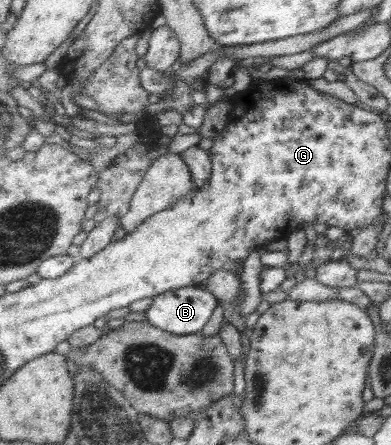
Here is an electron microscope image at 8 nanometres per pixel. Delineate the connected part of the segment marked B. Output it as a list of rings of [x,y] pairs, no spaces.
[[[189,286],[154,296],[152,304],[143,313],[149,323],[160,329],[178,335],[195,334],[205,328],[219,302],[220,300],[208,288]]]

